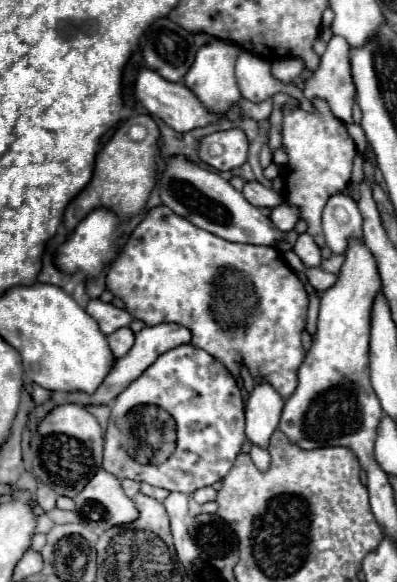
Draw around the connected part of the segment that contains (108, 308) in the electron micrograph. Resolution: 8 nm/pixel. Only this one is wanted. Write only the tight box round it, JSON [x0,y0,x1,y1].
[85,299,133,335]

